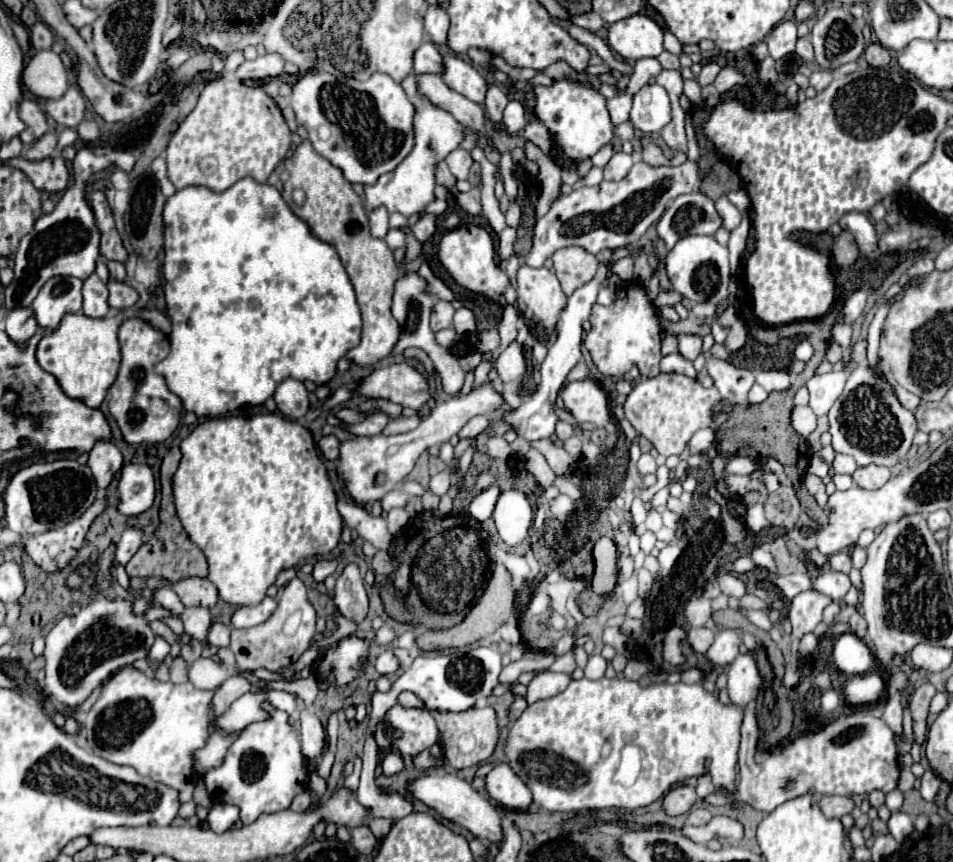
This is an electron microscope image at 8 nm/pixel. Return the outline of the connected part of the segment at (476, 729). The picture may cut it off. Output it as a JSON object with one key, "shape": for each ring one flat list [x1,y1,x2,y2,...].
{"shape":[[470,707,466,711,460,713,452,713,452,711,432,711,436,723,438,723,438,731,440,731,440,747,444,749,444,757,450,763,450,767,454,769,464,769,464,767,472,767,472,765,480,765,482,761,486,761,498,741,498,725,496,725,496,713,492,707]]}

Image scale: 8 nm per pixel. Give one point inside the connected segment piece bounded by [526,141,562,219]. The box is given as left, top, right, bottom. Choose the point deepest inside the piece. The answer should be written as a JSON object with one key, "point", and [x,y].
{"point":[549,181]}

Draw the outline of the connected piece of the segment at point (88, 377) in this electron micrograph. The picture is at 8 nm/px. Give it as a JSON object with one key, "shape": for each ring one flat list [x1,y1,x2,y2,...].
{"shape":[[70,313,62,319,56,331,44,335,36,349,36,359,40,367,52,373,62,387,62,391,82,401,90,409,100,409,108,389,112,387,118,367,120,367,120,347,118,347,118,327,124,315,116,313,104,319,90,319,84,313]]}

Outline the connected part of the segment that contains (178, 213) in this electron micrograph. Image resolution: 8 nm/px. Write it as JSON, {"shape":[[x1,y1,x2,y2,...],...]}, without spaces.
{"shape":[[250,177,240,179,232,187,228,187,222,193,210,191,206,187,186,187,182,191,176,191,166,201,164,207,164,297,166,297,166,313,172,321,170,331,170,353,164,361,156,365,156,371,166,377,166,383,172,393,176,393,186,411,196,413,198,417,220,417,224,413,236,411,246,405,262,405,268,397,274,395,276,387,292,377,296,381,314,381,316,385,322,385,330,381,336,373,336,363,340,357,346,355,352,347,360,343,360,331,362,331,362,317,360,309,354,297,352,283,346,275,346,269,336,253,334,247,328,243,322,243,316,239,306,223,298,219,292,209,282,199,280,191,268,183,258,183]]}

